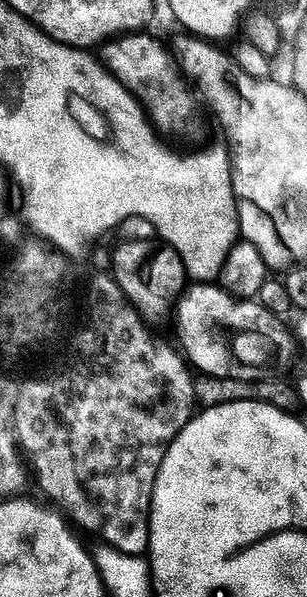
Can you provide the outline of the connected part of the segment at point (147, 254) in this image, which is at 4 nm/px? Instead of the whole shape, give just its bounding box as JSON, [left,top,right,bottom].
[113,238,187,318]

